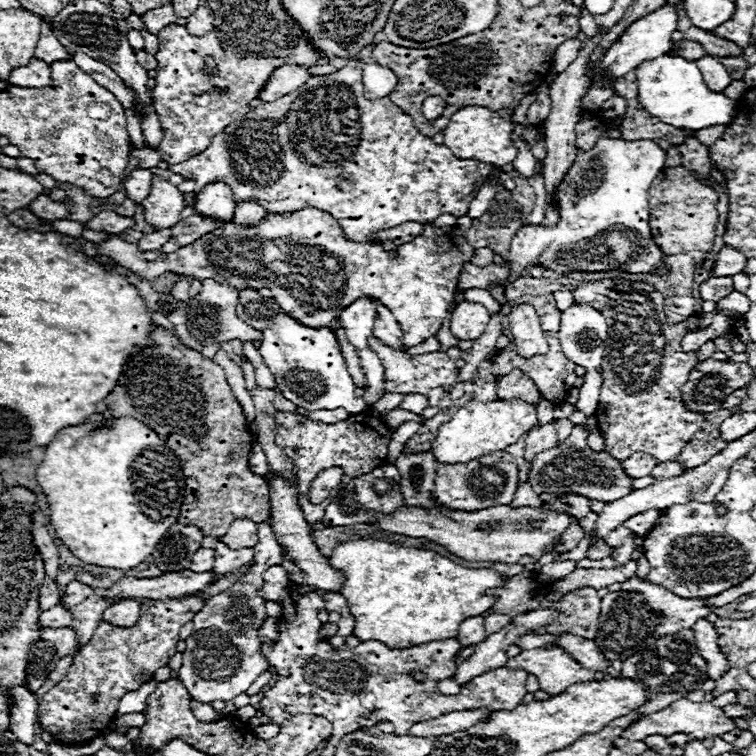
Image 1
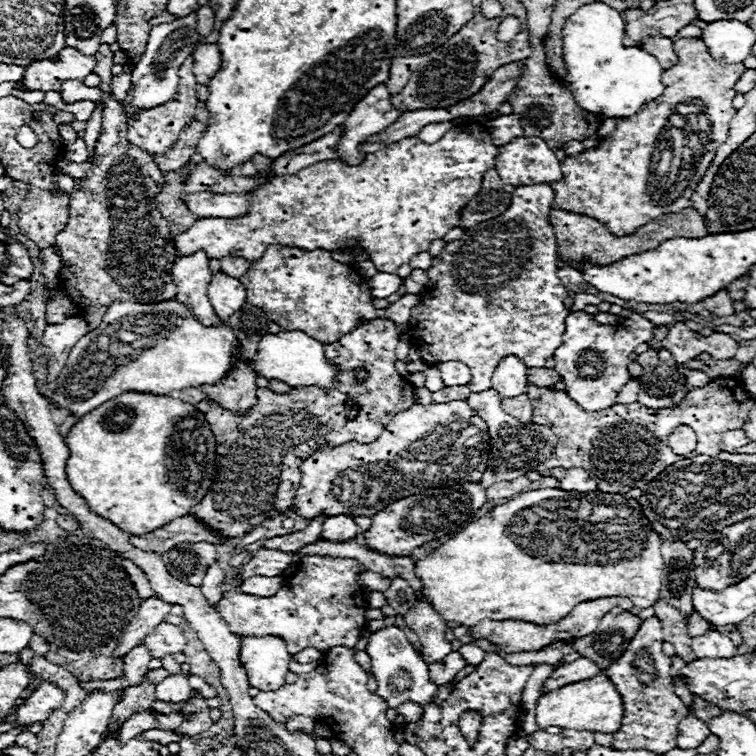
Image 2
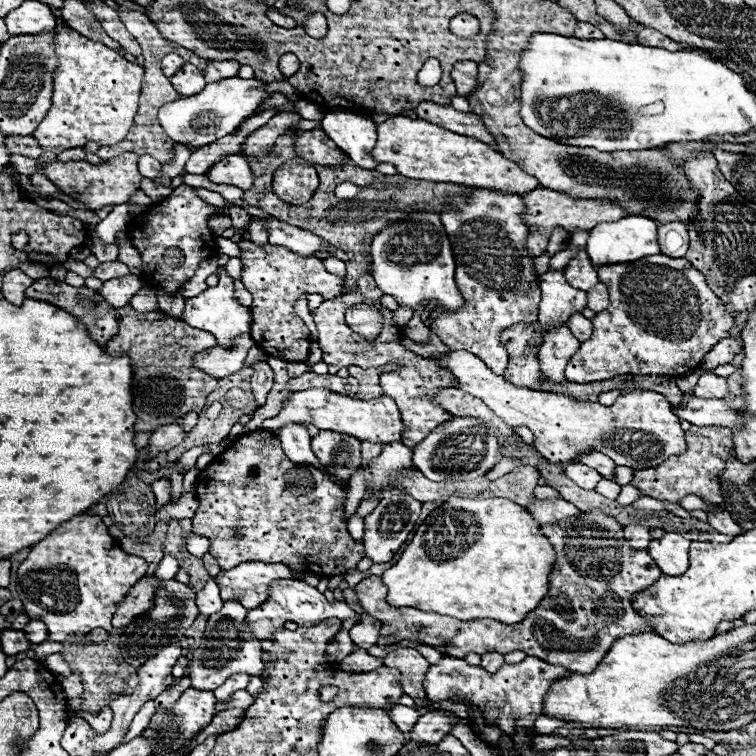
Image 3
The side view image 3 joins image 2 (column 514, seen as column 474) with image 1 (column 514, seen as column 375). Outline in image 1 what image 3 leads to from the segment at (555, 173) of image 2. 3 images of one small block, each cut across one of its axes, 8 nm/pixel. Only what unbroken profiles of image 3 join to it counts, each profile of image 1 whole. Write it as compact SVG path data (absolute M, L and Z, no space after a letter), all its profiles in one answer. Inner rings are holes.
M464 106L458 112L454 112L442 134L444 134L444 146L448 146L454 152L454 156L504 166L510 164L518 152L510 140L510 132L512 122L502 118L498 112L492 112L484 106Z

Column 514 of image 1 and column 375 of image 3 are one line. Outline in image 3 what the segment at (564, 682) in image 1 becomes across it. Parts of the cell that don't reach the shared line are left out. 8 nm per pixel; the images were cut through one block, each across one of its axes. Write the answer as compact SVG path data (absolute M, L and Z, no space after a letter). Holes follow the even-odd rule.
M356 648L350 656L342 660L340 666L346 672L372 672L382 666L382 660L376 656L370 656L364 648Z

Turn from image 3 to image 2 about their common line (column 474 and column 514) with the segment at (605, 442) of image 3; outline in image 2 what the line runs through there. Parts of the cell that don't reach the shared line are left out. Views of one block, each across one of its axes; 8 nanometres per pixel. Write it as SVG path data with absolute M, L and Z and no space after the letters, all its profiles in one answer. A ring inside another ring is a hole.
M504 358L498 368L494 370L494 390L498 390L498 394L502 398L512 398L512 396L520 396L528 392L528 380L526 380L526 366L520 358Z

